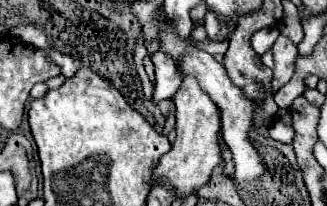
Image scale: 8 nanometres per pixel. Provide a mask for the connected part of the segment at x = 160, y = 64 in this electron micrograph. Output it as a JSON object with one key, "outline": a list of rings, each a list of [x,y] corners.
{"outline":[[[156,52],[152,56],[152,62],[156,66],[156,92],[154,92],[154,102],[158,104],[164,98],[172,98],[178,86],[182,84],[182,78],[176,74],[176,66],[172,56],[168,52]]]}

